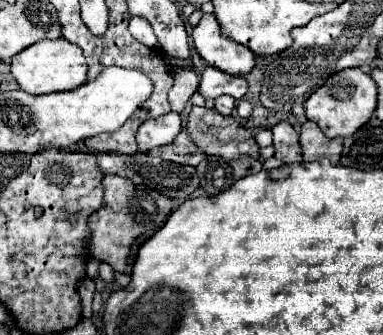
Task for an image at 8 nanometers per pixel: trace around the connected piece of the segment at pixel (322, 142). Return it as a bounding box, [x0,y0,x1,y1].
[301,121,343,165]

